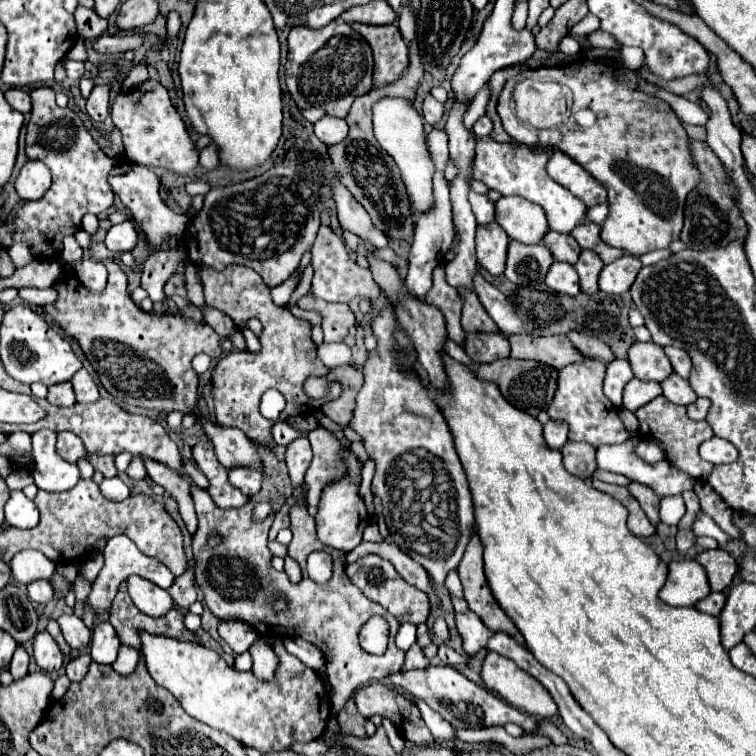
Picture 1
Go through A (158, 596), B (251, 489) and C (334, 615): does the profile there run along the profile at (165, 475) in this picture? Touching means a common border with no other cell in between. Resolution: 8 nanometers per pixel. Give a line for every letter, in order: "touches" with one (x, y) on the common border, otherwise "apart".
A: apart
B: apart
C: touches (194, 509)

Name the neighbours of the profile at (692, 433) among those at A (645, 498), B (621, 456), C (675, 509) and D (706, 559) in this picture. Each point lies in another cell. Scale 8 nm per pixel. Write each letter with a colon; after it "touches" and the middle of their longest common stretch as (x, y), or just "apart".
A: apart
B: touches (681, 470)
C: apart
D: apart

